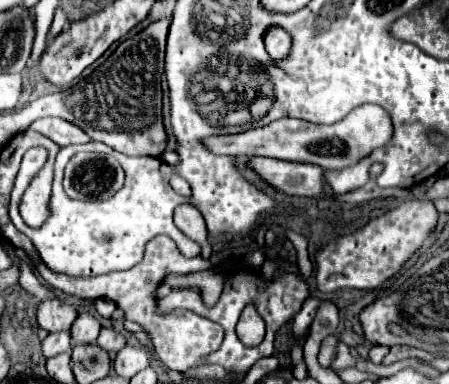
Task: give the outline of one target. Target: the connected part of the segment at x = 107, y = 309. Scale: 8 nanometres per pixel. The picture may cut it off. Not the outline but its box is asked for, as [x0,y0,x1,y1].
[94,299,116,319]

